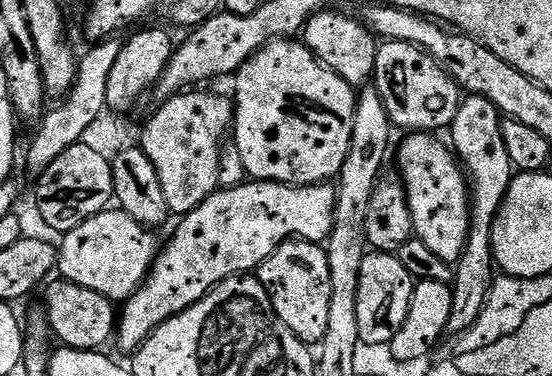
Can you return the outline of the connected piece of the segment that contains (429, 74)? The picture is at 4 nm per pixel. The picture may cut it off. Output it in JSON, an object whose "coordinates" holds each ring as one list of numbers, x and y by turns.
{"coordinates":[[390,40,376,49,374,86,386,106,386,114,397,129,408,128,409,133,439,133,439,128,451,129,460,109,462,89,438,62,421,48]]}

